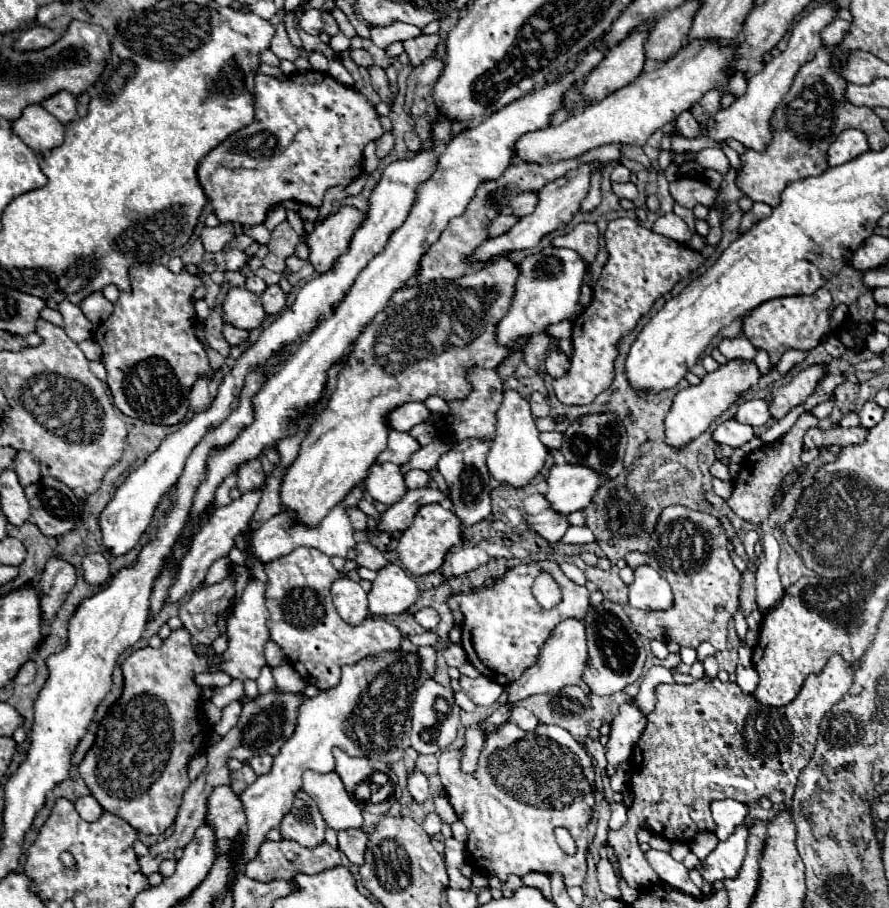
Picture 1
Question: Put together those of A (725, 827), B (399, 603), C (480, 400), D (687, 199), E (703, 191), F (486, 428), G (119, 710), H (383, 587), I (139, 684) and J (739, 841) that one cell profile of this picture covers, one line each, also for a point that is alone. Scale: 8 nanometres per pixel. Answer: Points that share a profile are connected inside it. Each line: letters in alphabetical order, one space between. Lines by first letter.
A
B H
C F
D E
G I
J

